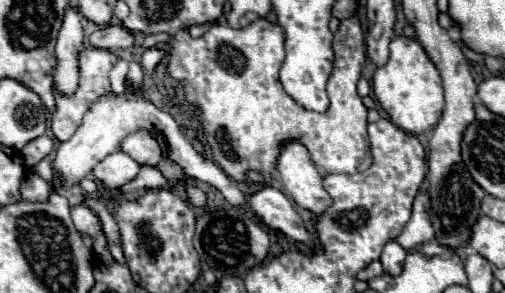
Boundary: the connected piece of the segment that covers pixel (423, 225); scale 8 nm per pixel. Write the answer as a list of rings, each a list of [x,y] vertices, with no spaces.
[[[420,190],[416,194],[414,206],[412,206],[412,218],[410,222],[404,226],[402,234],[396,238],[396,242],[410,250],[414,246],[420,246],[428,240],[434,238],[434,228],[432,228],[432,220],[430,220],[430,196],[426,190]]]

